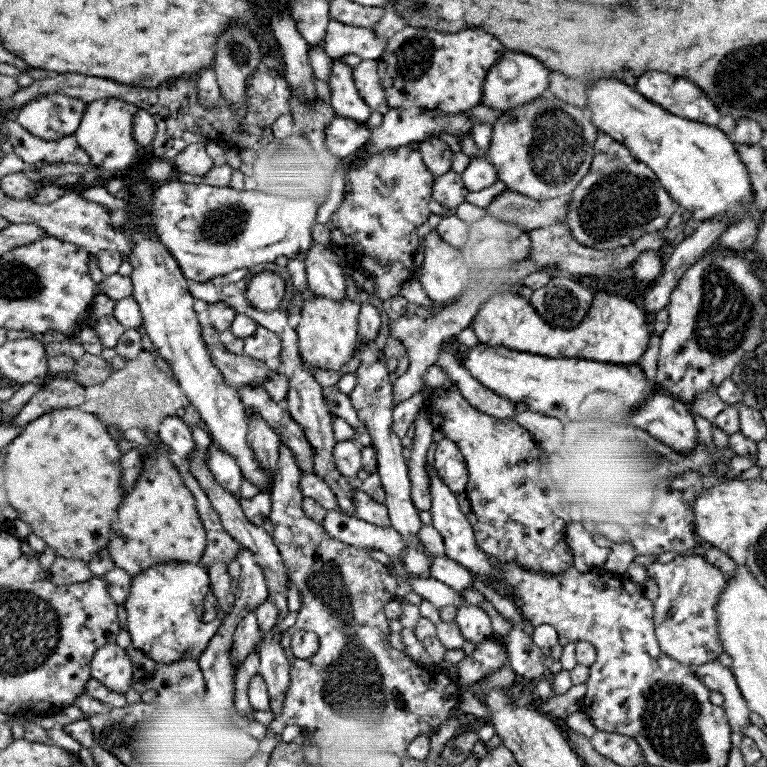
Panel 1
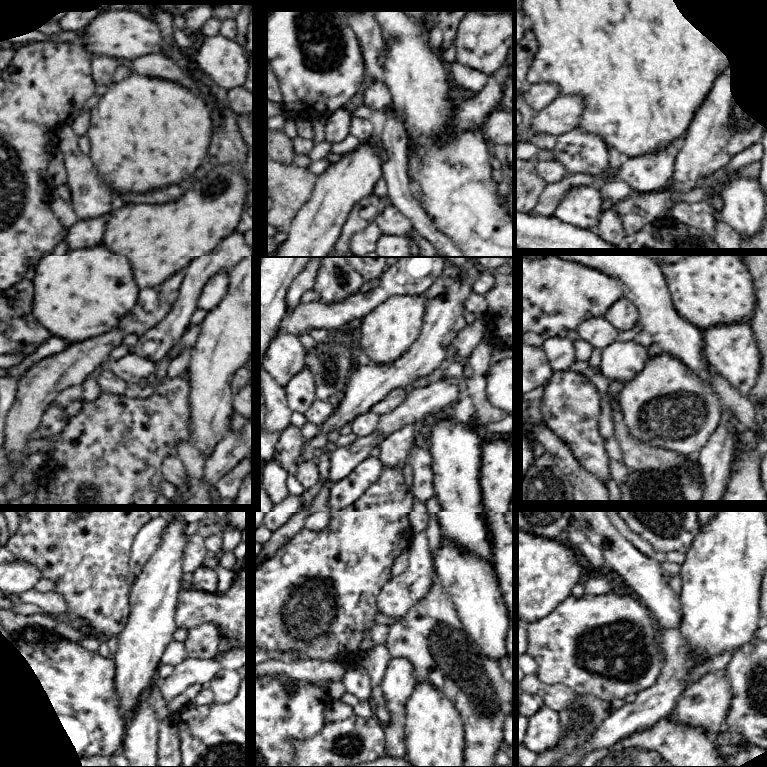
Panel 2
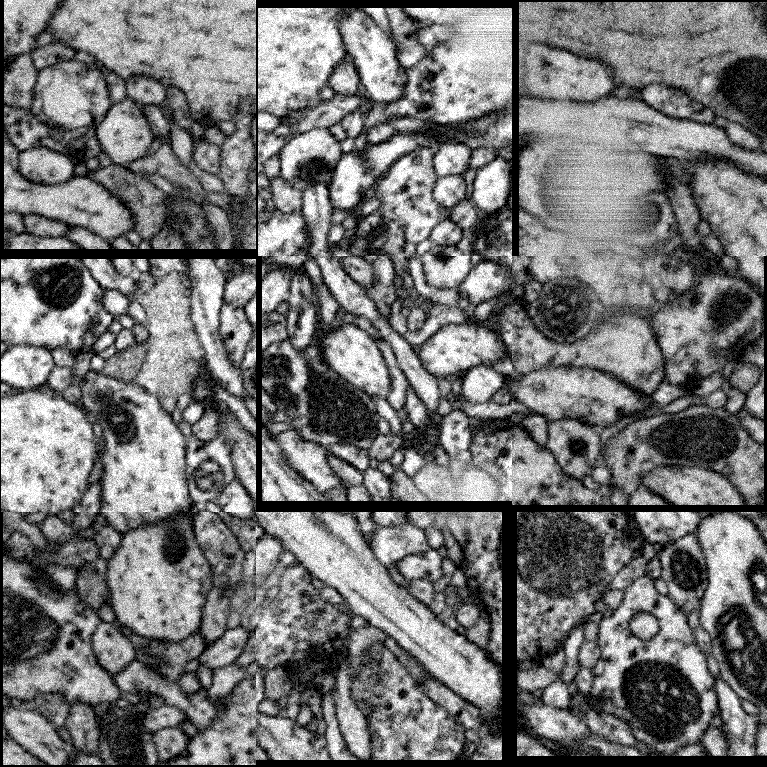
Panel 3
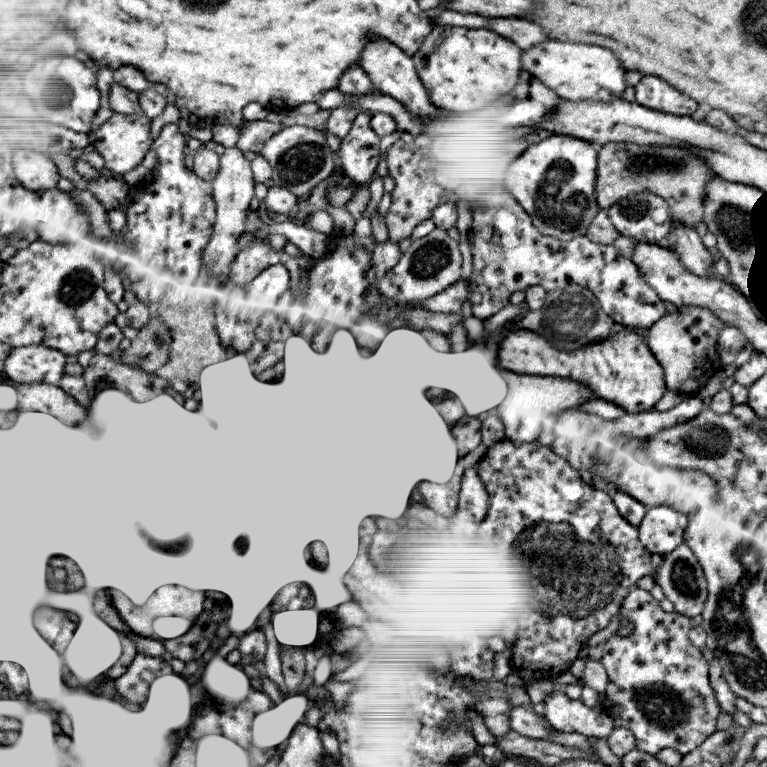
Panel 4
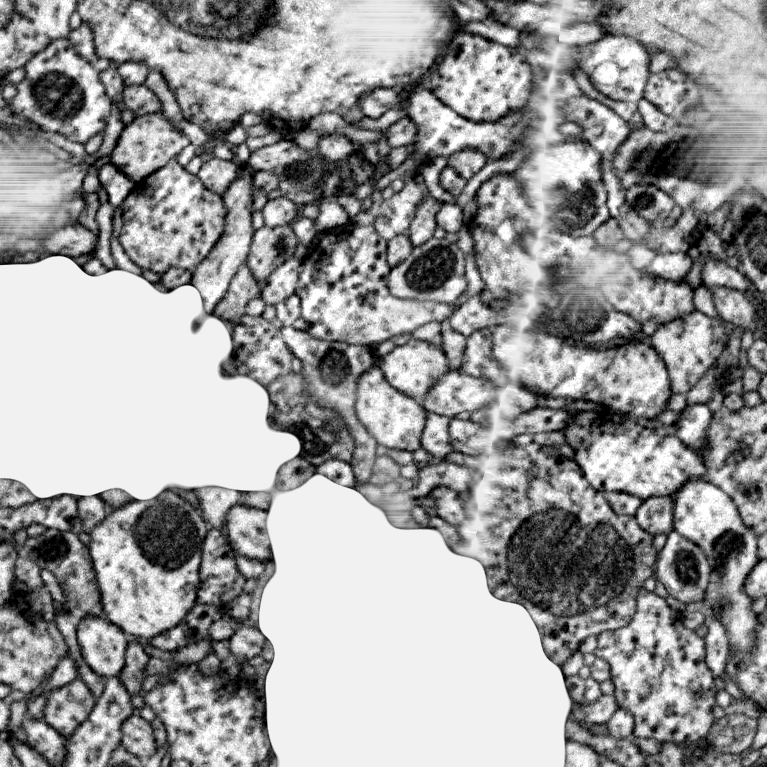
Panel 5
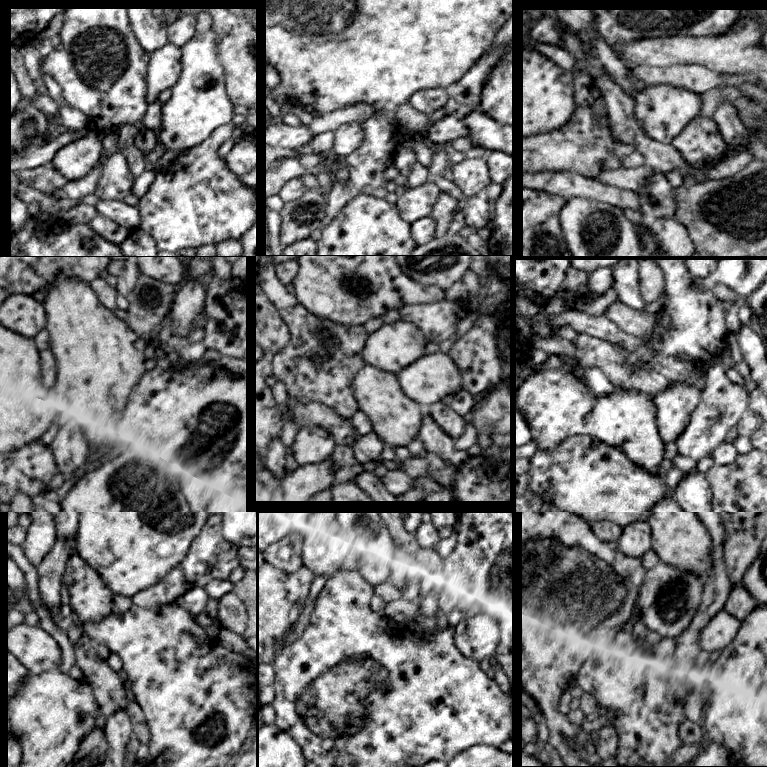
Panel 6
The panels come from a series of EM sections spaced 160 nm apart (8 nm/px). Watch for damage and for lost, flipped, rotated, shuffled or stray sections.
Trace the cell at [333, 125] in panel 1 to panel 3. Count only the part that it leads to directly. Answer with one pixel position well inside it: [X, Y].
[308, 159]

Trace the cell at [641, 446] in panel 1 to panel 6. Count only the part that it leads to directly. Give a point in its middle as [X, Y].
[751, 496]

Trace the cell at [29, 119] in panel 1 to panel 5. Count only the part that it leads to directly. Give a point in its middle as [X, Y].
[62, 94]

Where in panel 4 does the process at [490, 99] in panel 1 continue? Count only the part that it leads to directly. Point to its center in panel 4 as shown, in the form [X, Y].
[574, 72]

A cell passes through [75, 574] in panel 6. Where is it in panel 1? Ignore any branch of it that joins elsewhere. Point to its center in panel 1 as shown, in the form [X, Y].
[111, 668]

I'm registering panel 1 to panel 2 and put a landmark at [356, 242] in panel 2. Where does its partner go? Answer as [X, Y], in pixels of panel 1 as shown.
[230, 345]

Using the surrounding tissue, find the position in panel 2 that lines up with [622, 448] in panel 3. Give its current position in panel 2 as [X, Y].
[437, 628]

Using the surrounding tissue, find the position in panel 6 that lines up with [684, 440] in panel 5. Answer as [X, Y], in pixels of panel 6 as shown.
[669, 483]

